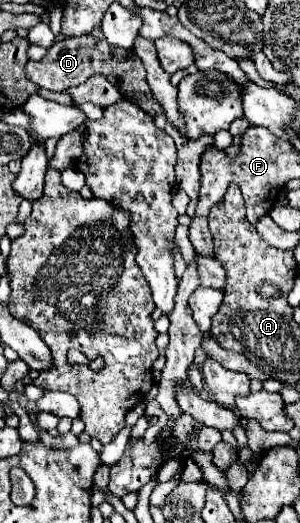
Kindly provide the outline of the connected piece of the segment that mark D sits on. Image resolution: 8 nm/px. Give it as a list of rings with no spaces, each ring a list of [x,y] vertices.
[[[97,25],[91,33],[83,37],[71,37],[55,43],[53,47],[47,49],[47,55],[41,61],[27,61],[25,65],[27,79],[33,81],[39,87],[51,89],[51,91],[65,91],[69,87],[81,85],[87,77],[99,73],[105,79],[109,79],[115,87],[123,91],[123,95],[137,103],[143,111],[147,113],[163,113],[163,107],[159,107],[159,101],[151,93],[151,87],[145,79],[145,67],[135,55],[133,49],[121,49],[115,45],[109,45],[105,41],[105,35],[101,33],[101,27]]]

